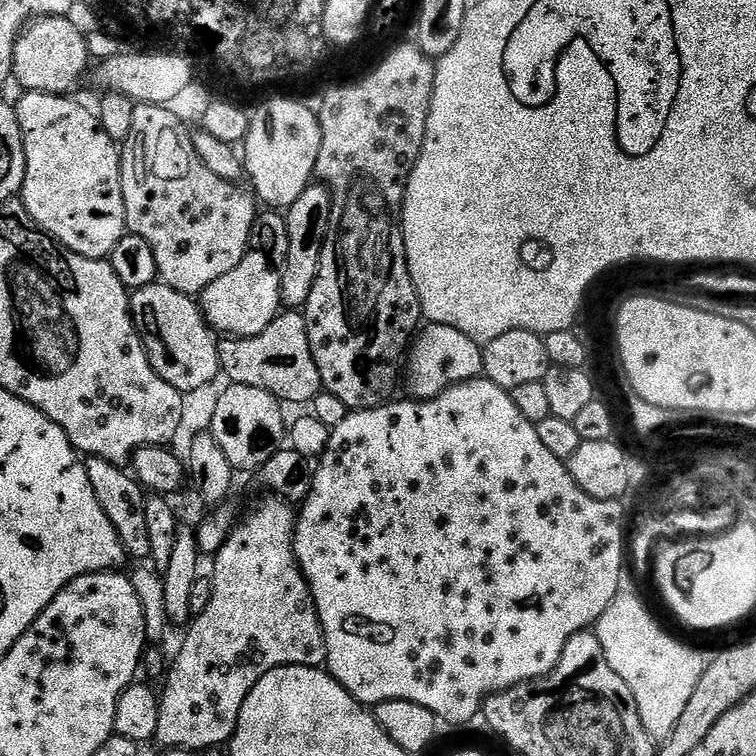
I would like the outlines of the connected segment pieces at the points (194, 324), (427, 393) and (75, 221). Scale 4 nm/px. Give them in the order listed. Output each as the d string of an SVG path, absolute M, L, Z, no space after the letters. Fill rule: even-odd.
M157 282L135 289L130 299L132 321L142 338L150 366L154 366L163 380L179 392L195 394L203 393L208 385L217 383L221 375L218 336L193 297Z
M425 325L415 336L404 364L407 392L416 400L432 400L450 385L477 379L484 368L483 347L454 327Z
M25 91L24 97L20 101L15 101L16 117L18 126L22 130L22 142L24 143L24 157L26 158L26 170L24 171L24 186L20 189L18 196L22 201L24 208L28 212L28 219L36 227L42 229L47 236L51 236L61 248L68 248L74 254L82 254L86 258L102 260L111 257L114 246L126 234L126 225L124 222L124 203L122 202L122 174L120 173L120 153L117 141L106 134L106 130L100 125L100 117L95 111L92 112L84 104L72 100L71 95L55 96L54 94L42 94L41 92Z

